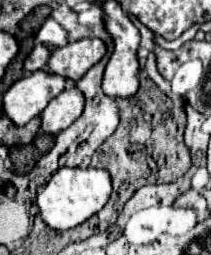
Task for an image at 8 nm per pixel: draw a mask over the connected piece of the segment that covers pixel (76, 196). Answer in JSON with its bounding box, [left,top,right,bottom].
[37,168,111,230]

